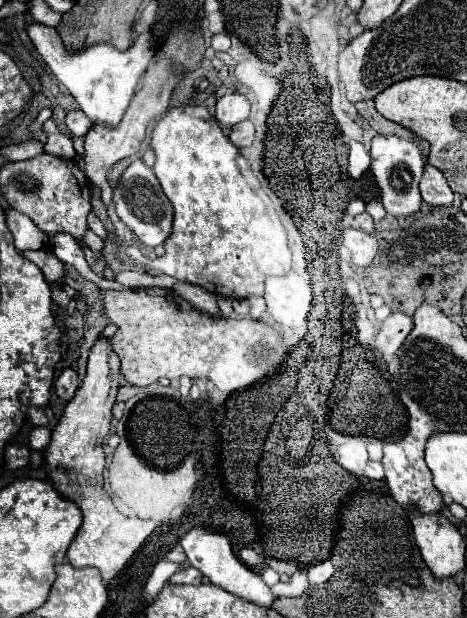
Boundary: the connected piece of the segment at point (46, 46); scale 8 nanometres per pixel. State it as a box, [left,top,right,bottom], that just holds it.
[26,23,156,127]

